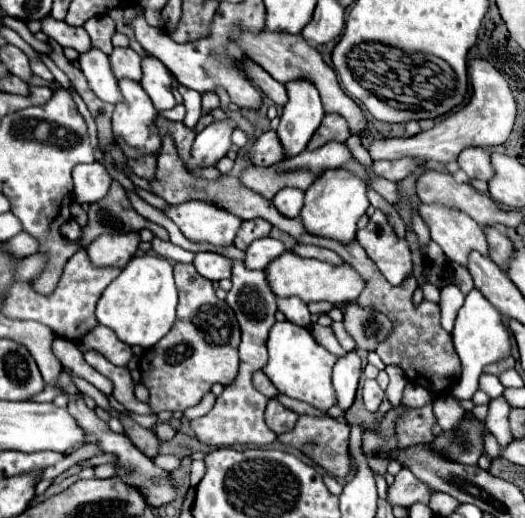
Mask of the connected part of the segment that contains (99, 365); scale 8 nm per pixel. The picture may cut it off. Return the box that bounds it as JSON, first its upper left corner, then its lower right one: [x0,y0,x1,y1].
[85,350,153,416]

